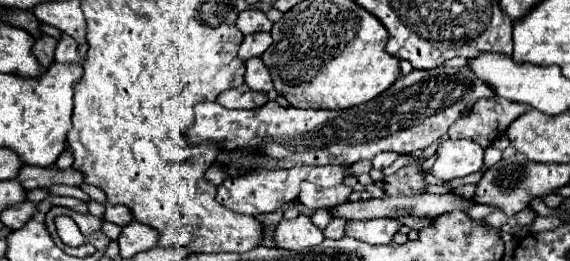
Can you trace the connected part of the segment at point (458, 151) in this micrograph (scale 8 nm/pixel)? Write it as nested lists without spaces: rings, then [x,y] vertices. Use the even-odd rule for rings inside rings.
[[[444,140],[438,148],[438,158],[432,174],[442,180],[454,180],[478,172],[484,164],[484,150],[472,140]]]

